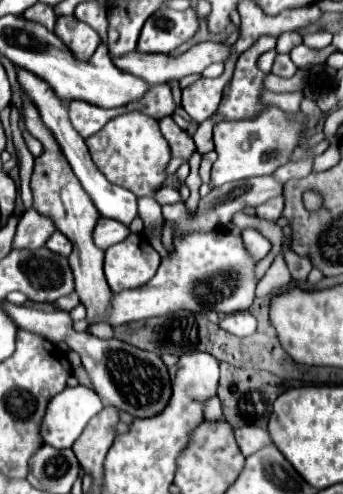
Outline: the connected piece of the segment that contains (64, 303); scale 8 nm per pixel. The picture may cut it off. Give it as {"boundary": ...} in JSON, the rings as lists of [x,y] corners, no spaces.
{"boundary":[[[72,293],[72,295],[66,295],[66,297],[56,299],[54,307],[56,307],[56,309],[60,309],[60,311],[72,311],[72,309],[74,309],[78,303],[80,303],[78,295],[76,295],[76,293]]]}

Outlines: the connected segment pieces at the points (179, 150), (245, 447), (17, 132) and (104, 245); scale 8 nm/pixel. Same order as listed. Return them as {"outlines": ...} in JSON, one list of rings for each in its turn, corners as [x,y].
{"outlines":[[[[170,117],[160,119],[160,131],[166,137],[166,141],[170,143],[170,149],[172,149],[174,157],[190,159],[190,155],[194,153],[196,145],[194,145],[192,137],[186,131],[182,131]]],[[[252,425],[236,427],[234,437],[236,437],[236,443],[238,443],[244,457],[248,457],[250,453],[256,453],[258,449],[262,449],[264,445],[270,443],[268,431],[260,429],[260,427],[252,427]]],[[[11,106],[10,122],[13,136],[13,143],[20,161],[20,196],[24,209],[32,207],[32,193],[30,193],[30,179],[34,167],[34,157],[28,150],[22,136],[22,131],[19,129],[18,123],[21,114],[15,106]]],[[[106,217],[98,219],[94,233],[92,233],[96,247],[100,247],[102,251],[124,241],[128,235],[130,235],[130,229],[126,225],[120,225],[120,221],[112,221],[112,219],[106,219]]]]}

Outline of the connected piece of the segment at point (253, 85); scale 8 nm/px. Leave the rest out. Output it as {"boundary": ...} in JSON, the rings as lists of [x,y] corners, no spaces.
{"boundary":[[[260,37],[248,51],[244,51],[238,57],[230,95],[218,107],[218,113],[222,113],[224,121],[252,119],[264,109],[264,105],[258,101],[264,75],[256,67],[256,61],[264,51],[274,49],[274,45],[276,45],[274,37]]]}

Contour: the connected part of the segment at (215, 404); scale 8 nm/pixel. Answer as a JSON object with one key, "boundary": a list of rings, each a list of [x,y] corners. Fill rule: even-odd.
{"boundary":[[[214,397],[212,401],[206,403],[206,419],[208,421],[220,421],[222,419],[222,407],[220,407],[218,397]]]}

